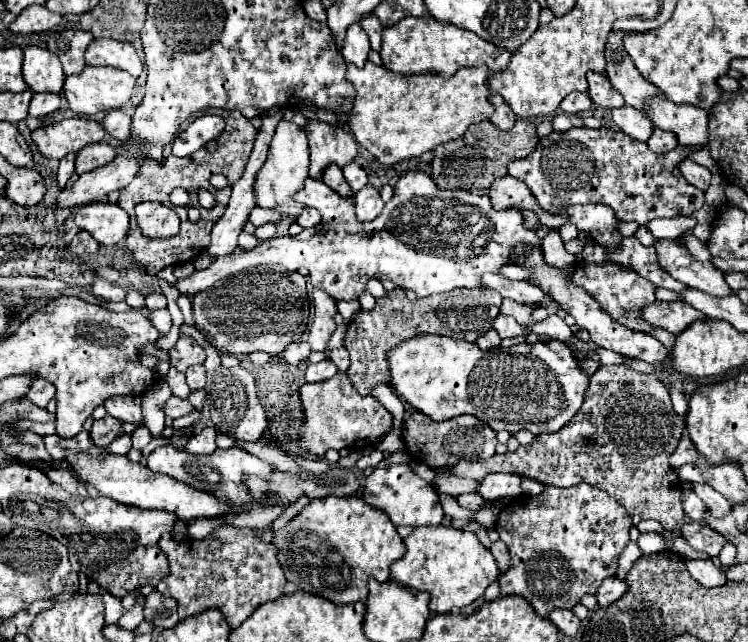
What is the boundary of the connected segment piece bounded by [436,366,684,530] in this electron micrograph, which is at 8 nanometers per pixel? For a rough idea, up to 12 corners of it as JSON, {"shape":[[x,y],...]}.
{"shape":[[602,366],[560,432],[436,474],[588,482],[684,518],[684,432],[656,374]]}

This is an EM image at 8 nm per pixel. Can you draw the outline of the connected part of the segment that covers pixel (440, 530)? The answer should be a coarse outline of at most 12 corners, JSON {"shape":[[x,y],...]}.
{"shape":[[414,528],[390,578],[434,614],[472,604],[500,576],[472,532]]}

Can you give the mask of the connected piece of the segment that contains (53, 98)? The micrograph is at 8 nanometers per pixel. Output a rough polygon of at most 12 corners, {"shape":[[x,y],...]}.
{"shape":[[34,94],[28,116],[40,118],[60,108],[58,94]]}

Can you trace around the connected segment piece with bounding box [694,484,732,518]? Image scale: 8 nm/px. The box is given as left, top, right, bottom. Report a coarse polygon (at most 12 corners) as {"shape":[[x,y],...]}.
{"shape":[[694,484],[694,492],[714,518],[726,516],[732,504],[708,484]]}

